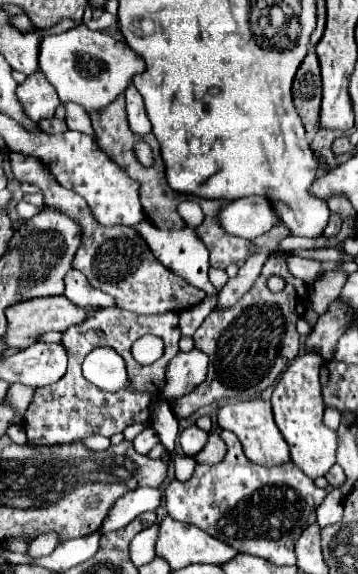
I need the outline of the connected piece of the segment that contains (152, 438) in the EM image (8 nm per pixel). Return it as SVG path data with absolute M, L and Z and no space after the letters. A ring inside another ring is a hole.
M147 426L147 428L133 440L135 450L137 450L139 454L149 454L149 450L151 450L157 442L159 442L159 432L157 432L153 426Z

